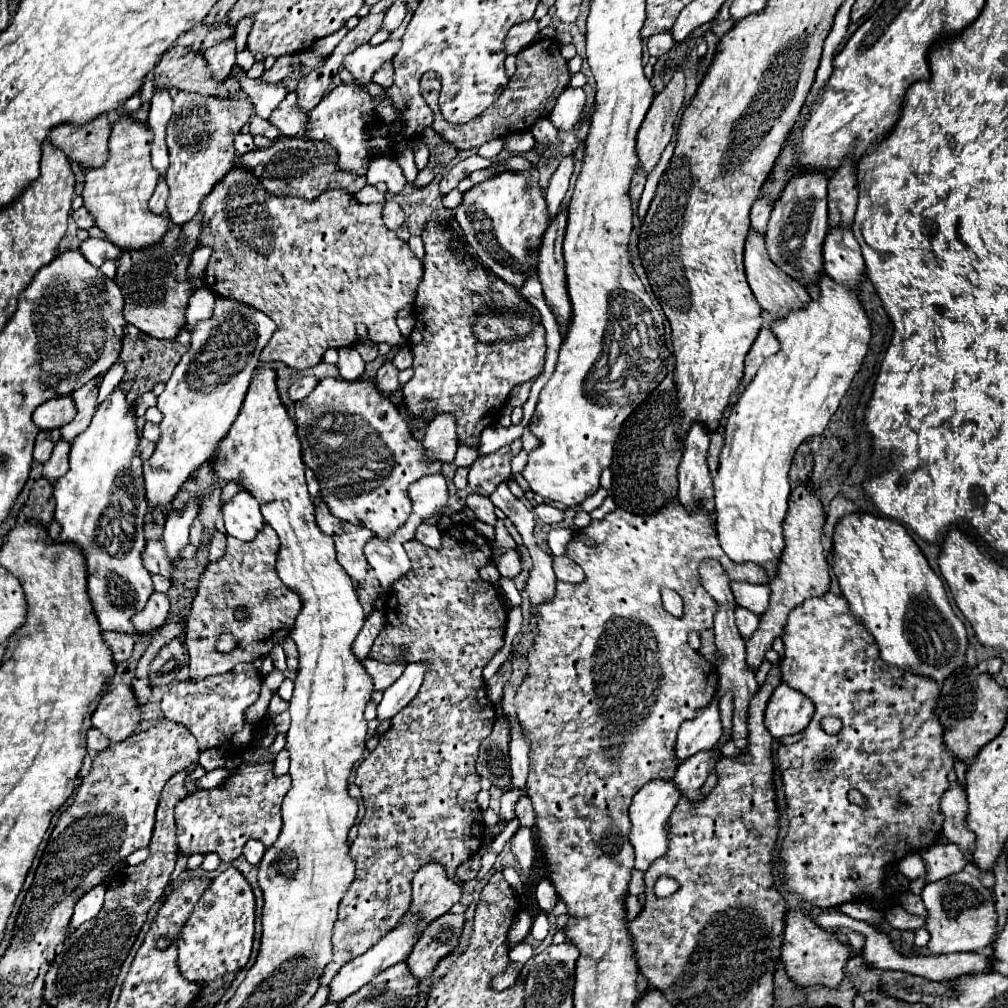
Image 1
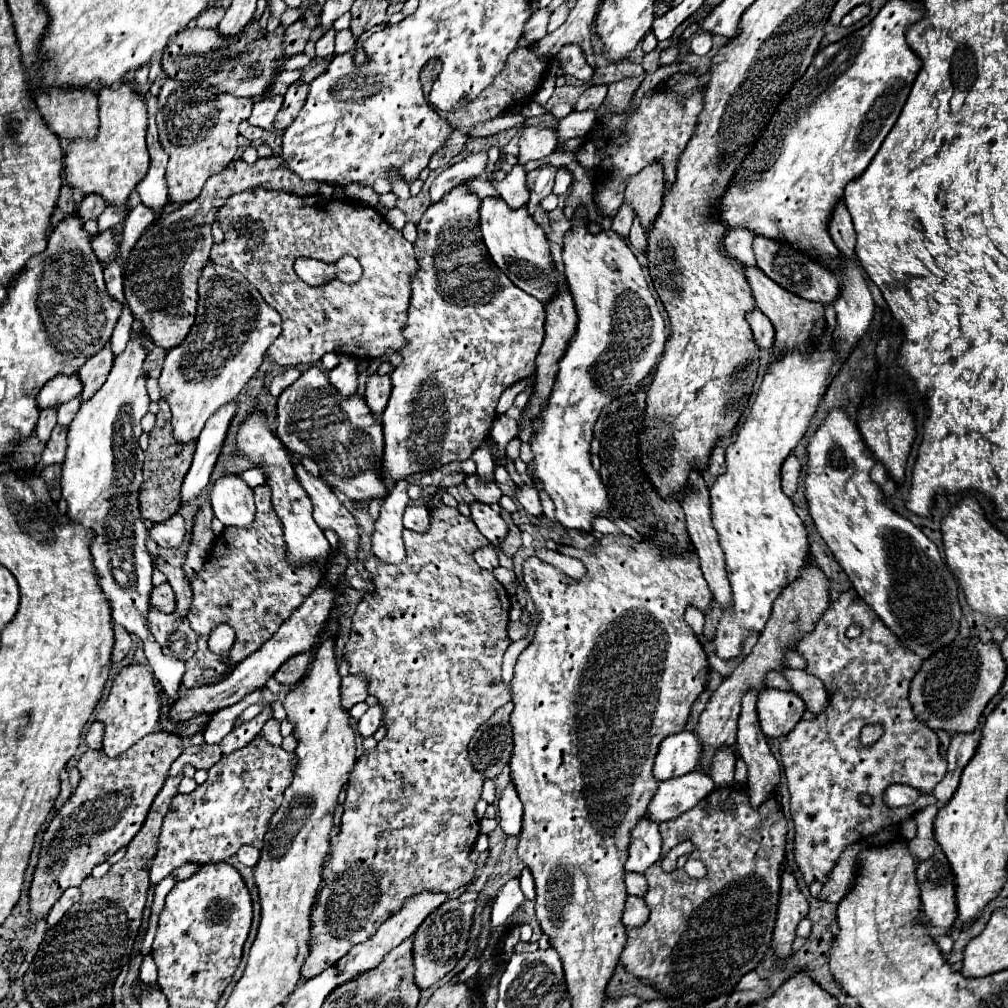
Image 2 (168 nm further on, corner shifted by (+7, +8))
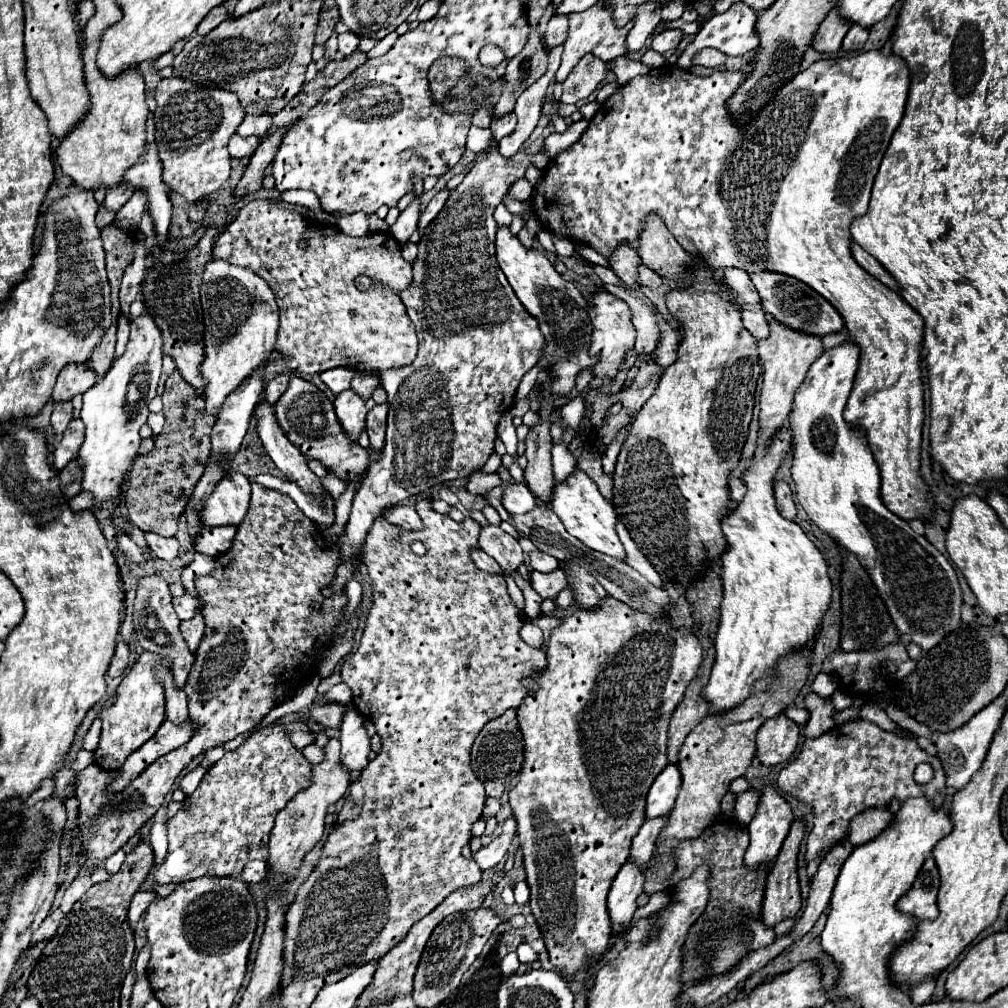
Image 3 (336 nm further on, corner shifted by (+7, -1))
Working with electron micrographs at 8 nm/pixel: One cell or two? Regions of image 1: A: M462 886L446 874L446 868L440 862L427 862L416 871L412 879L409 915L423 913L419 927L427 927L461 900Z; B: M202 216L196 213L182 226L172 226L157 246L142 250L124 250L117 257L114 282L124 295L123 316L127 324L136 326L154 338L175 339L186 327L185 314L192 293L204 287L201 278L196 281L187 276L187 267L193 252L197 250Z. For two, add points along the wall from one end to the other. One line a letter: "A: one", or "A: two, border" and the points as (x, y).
A: one
B: one

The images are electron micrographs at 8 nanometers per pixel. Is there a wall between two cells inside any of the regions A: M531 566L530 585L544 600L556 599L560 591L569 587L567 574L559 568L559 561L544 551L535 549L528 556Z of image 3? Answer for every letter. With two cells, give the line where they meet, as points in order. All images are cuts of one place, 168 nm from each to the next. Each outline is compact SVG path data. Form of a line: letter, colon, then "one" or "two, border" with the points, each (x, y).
A: two, border (558, 568), (548, 572), (531, 569)

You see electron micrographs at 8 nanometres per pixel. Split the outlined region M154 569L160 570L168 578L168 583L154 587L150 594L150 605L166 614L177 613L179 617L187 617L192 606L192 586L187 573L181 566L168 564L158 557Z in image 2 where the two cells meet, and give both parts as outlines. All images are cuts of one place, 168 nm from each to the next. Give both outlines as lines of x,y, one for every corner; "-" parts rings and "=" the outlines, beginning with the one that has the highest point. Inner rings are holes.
158,557
154,569
160,570
168,578
168,584
176,596
176,613
179,617
187,617
192,606
192,586
187,579
187,573
181,566
168,564
162,557
=
168,583
154,587
150,594
150,605
166,614
176,613
176,596

